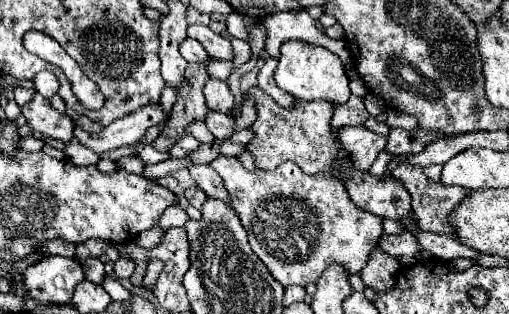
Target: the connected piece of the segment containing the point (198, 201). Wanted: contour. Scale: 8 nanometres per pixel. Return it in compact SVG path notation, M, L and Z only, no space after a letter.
M196 185L186 190L184 195L190 205L195 206L195 208L201 208L207 198L205 193Z

